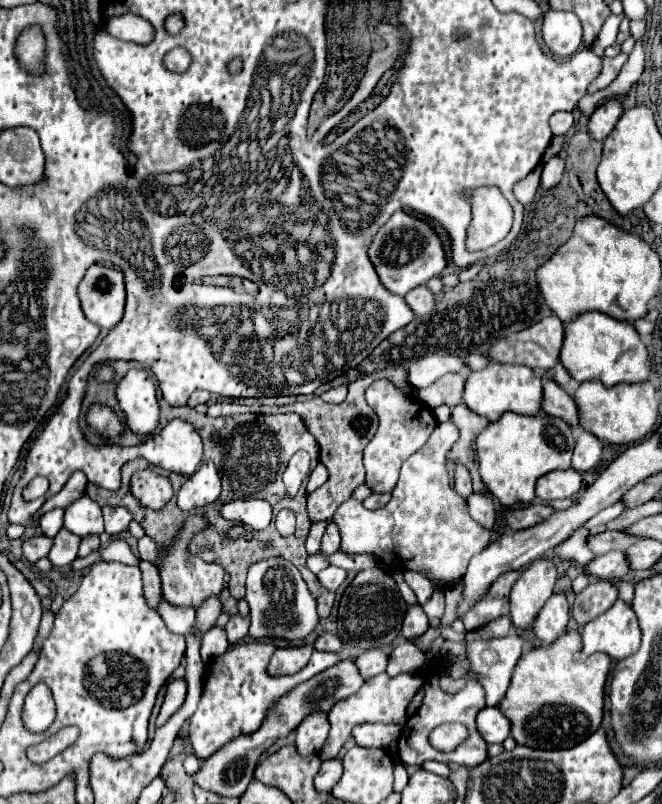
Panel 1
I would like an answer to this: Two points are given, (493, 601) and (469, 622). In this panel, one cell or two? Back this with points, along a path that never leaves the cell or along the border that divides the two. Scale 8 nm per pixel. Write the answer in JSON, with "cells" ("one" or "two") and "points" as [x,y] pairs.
{"cells":"one","points":[[482,616]]}

